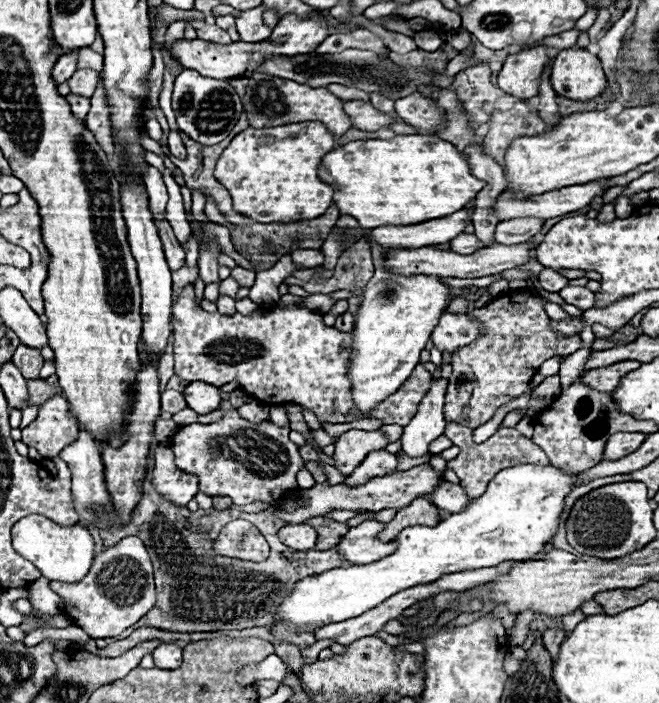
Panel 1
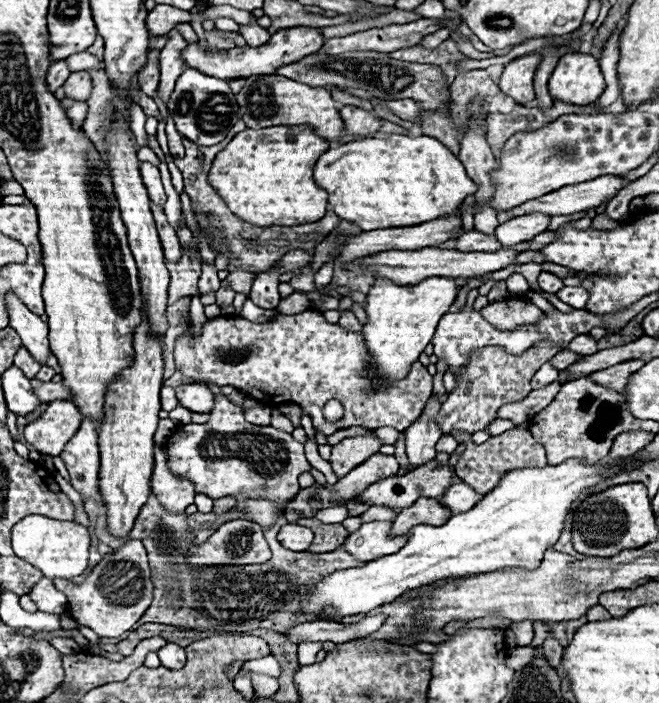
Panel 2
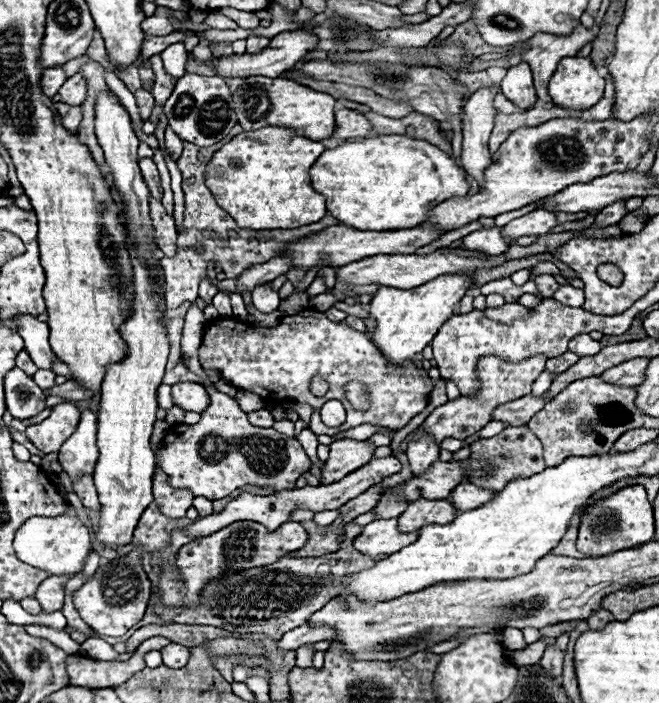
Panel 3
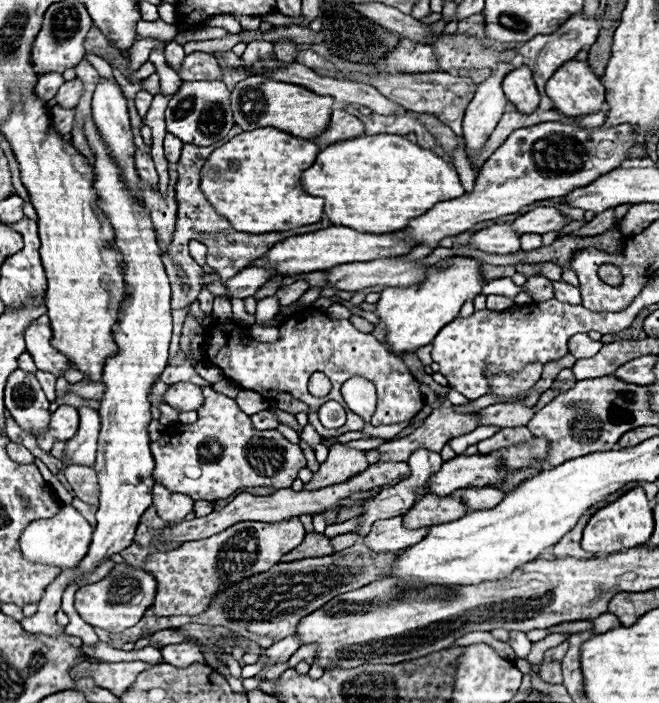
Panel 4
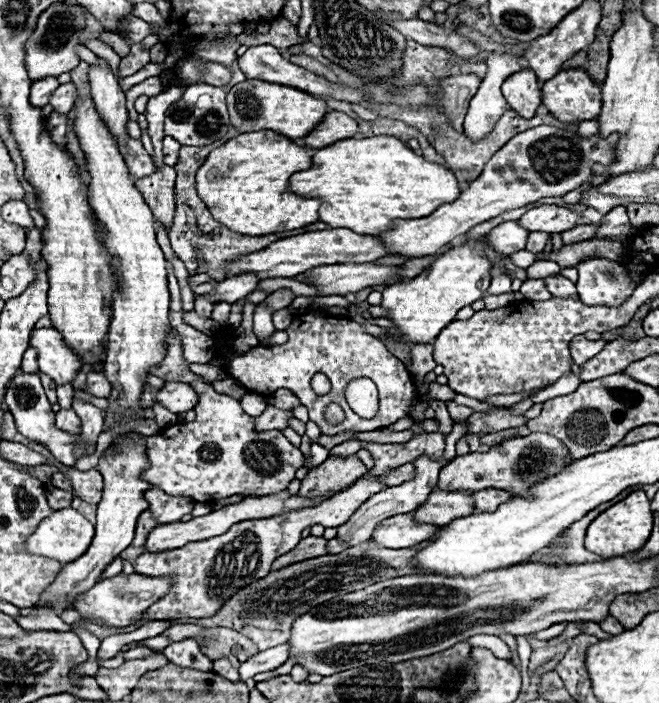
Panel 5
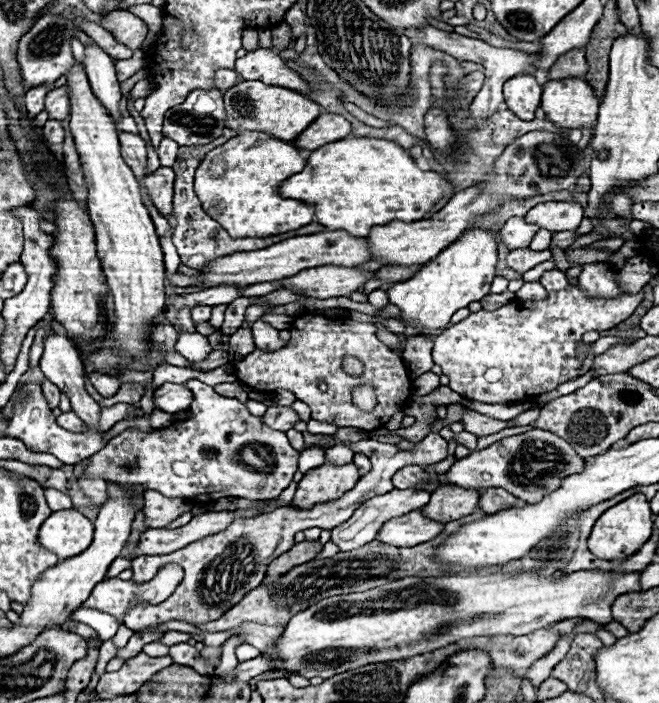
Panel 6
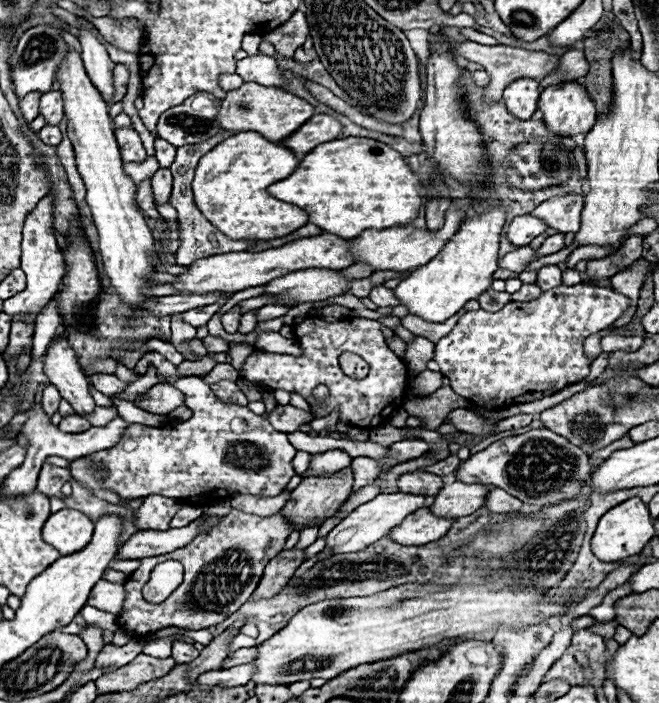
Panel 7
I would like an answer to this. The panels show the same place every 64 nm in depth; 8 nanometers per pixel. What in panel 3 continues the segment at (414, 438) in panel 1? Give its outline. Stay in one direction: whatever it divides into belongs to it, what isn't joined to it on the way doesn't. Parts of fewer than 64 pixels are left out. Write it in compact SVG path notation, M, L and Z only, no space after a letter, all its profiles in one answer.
M420 438L420 440L410 442L406 454L408 454L410 468L412 468L412 474L414 476L424 474L432 466L432 462L438 462L440 460L438 446L434 444L432 438Z

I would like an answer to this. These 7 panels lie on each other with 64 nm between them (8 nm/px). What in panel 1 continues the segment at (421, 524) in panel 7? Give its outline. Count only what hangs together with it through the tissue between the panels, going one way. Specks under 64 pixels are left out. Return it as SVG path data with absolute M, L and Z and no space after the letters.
M364 520L360 526L350 528L350 532L340 540L338 550L352 564L376 562L376 558L384 558L384 554L392 554L392 550L396 550L396 540L382 542L378 538L384 526L386 526L384 522Z

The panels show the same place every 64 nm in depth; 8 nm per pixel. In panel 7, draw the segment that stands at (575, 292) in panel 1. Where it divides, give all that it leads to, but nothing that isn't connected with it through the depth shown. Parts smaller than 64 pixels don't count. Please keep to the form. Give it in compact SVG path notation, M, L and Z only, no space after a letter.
M542 266L538 270L538 278L536 278L536 284L542 288L542 290L550 290L552 286L560 286L562 280L560 280L560 268L558 266Z

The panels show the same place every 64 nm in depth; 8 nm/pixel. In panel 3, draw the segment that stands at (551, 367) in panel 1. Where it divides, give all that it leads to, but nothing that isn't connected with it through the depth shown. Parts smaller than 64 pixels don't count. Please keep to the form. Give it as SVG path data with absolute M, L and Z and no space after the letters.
M542 372L540 378L536 378L536 382L534 382L534 386L532 386L532 396L542 396L542 394L550 388L552 380L554 380L554 378L552 378L548 372Z

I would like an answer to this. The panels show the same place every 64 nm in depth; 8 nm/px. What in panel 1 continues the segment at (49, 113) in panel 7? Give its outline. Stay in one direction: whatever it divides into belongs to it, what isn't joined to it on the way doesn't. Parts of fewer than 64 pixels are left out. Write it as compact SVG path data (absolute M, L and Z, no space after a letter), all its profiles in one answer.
M90 68L76 70L72 74L72 78L68 80L70 92L76 94L76 96L84 96L84 98L90 98L94 94L96 84L98 84L98 72L96 70L90 70Z

